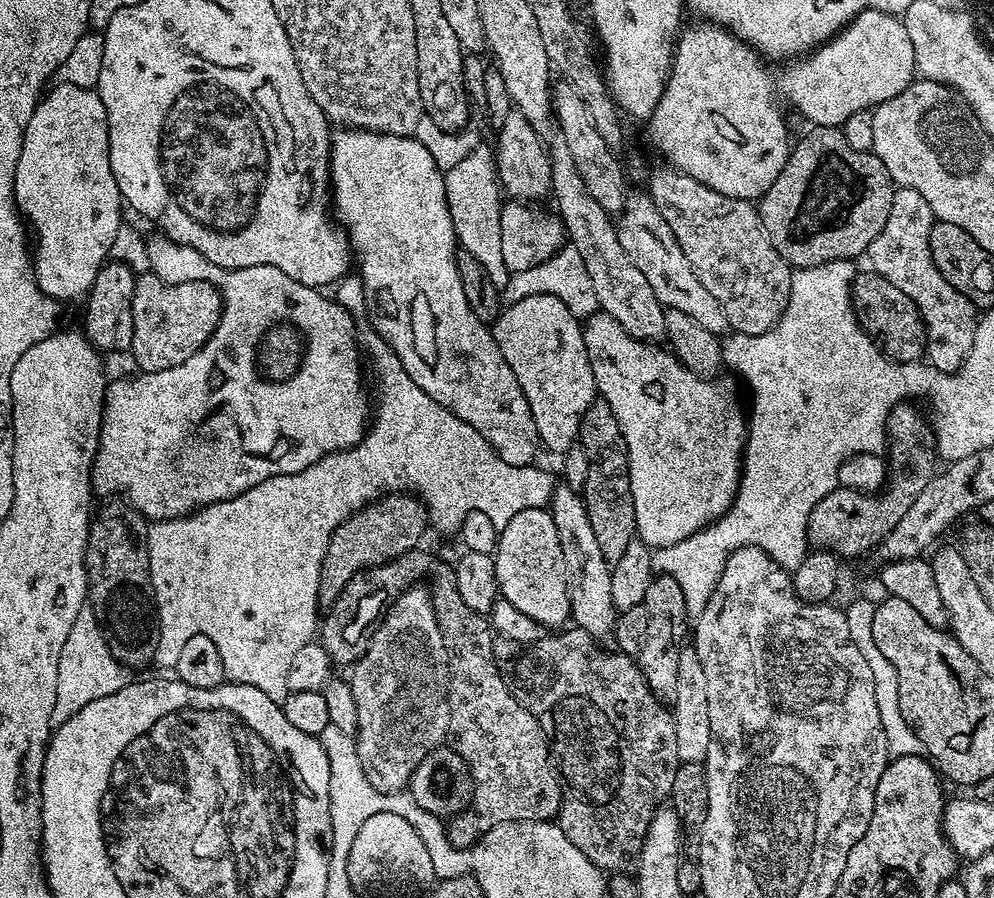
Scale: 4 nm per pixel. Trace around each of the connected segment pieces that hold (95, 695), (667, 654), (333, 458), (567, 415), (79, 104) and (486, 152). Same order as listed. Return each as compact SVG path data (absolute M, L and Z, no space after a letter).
M84 607L74 622L74 630L70 630L70 638L66 638L66 646L62 646L62 658L58 658L58 694L54 702L55 719L60 722L69 720L74 713L82 710L82 706L90 706L90 702L114 694L119 688L124 687L126 683L124 675L126 675L126 669L114 658L114 654L110 654L108 644L104 641L104 634L96 622L96 615L92 613L91 607Z
M653 575L650 586L646 586L644 606L647 615L645 640L638 655L640 672L646 678L650 690L657 700L671 706L678 691L678 654L685 643L684 635L689 635L690 618L686 614L686 598L674 578Z
M345 274L341 276L334 285L334 298L356 321L356 340L366 353L367 359L369 356L376 363L376 372L380 375L376 380L376 392L374 388L374 415L371 417L364 438L345 452L331 452L329 456L322 458L316 464L312 464L306 470L286 474L285 476L272 476L266 482L262 482L234 498L206 506L201 508L199 512L192 512L188 516L179 516L173 520L158 520L148 525L148 561L150 562L150 574L152 575L154 608L158 613L155 663L157 665L161 664L162 667L168 668L168 670L175 669L178 654L182 654L182 646L186 646L186 638L194 638L194 634L206 634L206 638L213 640L220 647L220 651L224 653L224 674L231 683L254 686L258 690L262 690L262 694L266 694L266 698L277 702L283 702L289 694L286 677L288 671L290 671L295 652L301 646L313 643L318 632L318 612L316 616L316 608L318 609L320 604L318 586L322 574L322 562L326 558L326 546L330 546L330 538L337 526L346 518L354 515L359 508L393 492L407 492L423 500L433 529L436 527L438 531L455 537L460 531L460 517L467 512L473 510L484 512L492 519L494 526L499 530L506 526L506 522L510 522L510 518L514 518L514 514L518 514L518 510L548 508L552 502L554 479L552 480L550 473L543 472L542 469L536 468L537 466L532 464L510 466L510 462L502 462L502 458L496 453L495 447L486 438L482 438L482 434L478 434L478 430L474 430L474 426L462 422L462 418L455 416L449 408L444 408L438 402L434 402L434 398L430 398L430 394L426 394L426 390L422 390L422 386L416 385L410 378L410 374L406 374L406 370L402 370L402 362L398 362L398 354L394 354L391 346L372 329L368 319L368 309L364 303L364 283L360 280L359 275Z
M534 292L518 299L510 307L507 305L491 325L491 329L492 337L498 344L503 358L518 378L518 384L534 417L543 449L562 456L575 445L582 416L598 396L593 367L590 366L589 354L586 352L584 329L579 317L574 316L569 307L556 295Z
M57 83L57 88L52 93L49 91L27 113L28 121L26 116L16 154L16 206L30 225L34 237L36 284L45 296L57 302L87 297L94 278L98 278L98 270L109 259L114 238L122 231L122 197L118 182L114 182L114 174L110 170L106 106L102 106L102 98L96 93L95 87L83 88L80 84L83 83Z
M483 142L444 173L446 196L459 245L482 262L483 268L492 280L502 282L502 279L509 275L509 270L502 257L502 190L495 170L493 149Z

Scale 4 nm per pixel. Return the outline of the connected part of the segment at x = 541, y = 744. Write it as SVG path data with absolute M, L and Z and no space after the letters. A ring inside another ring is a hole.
M420 551L403 552L383 570L377 571L380 573L376 576L376 588L382 595L391 597L423 581L420 579L432 572L432 584L430 583L432 605L434 614L438 618L438 630L442 634L448 665L448 709L450 710L448 731L451 743L457 754L464 759L468 773L472 775L474 785L470 806L451 817L446 827L450 842L454 842L456 848L468 850L479 840L481 834L490 830L495 824L501 824L507 820L552 820L560 811L562 781L554 767L554 761L550 755L550 741L544 727L534 714L530 714L520 705L518 698L514 698L514 694L506 686L498 670L492 649L493 625L481 613L470 610L470 606L462 602L462 594L458 594L455 571L451 567L443 568L442 565L436 564L435 558L430 553Z

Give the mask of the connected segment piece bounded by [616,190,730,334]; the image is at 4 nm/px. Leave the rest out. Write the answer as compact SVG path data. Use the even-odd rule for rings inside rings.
M633 191L627 197L623 211L618 216L616 233L622 242L622 250L626 250L626 254L630 254L630 262L642 270L646 282L650 282L650 287L665 309L682 310L682 314L690 314L690 318L711 332L724 334L729 331L726 310L722 310L718 298L714 298L714 294L710 294L710 290L698 282L698 274L694 274L686 254L682 254L682 246L678 246L674 230L670 230L666 218L658 214L658 206L654 206L647 191Z

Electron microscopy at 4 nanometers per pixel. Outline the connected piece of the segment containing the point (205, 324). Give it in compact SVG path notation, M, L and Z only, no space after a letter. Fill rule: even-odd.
M150 270L139 273L134 286L134 338L130 349L130 356L136 359L135 367L141 372L157 372L170 370L170 366L178 366L186 362L186 358L194 358L218 326L221 303L220 290L210 282L167 284Z

